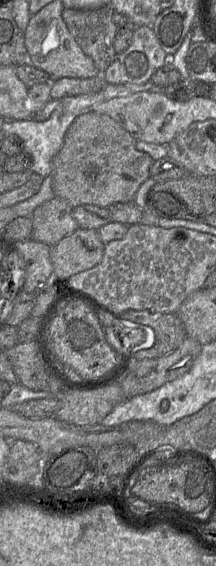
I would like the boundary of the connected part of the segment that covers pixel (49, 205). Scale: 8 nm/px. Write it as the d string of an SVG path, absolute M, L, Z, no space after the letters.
M56 196L38 206L30 217L31 239L53 247L75 232L79 225L72 215L73 208L69 202Z

